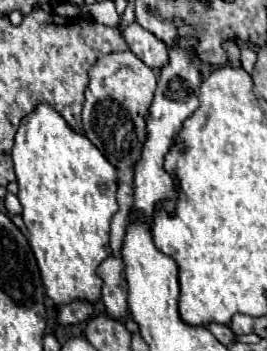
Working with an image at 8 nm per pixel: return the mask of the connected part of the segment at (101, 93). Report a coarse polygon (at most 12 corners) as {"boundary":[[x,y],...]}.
{"boundary":[[131,50],[89,70],[85,136],[121,172],[141,158],[155,72]]}

